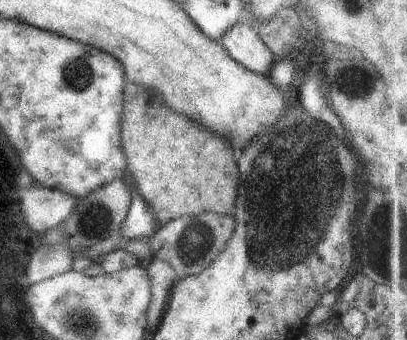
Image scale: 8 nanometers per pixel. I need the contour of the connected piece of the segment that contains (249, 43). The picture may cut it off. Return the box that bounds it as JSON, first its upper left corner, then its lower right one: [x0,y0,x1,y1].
[219,21,276,76]

